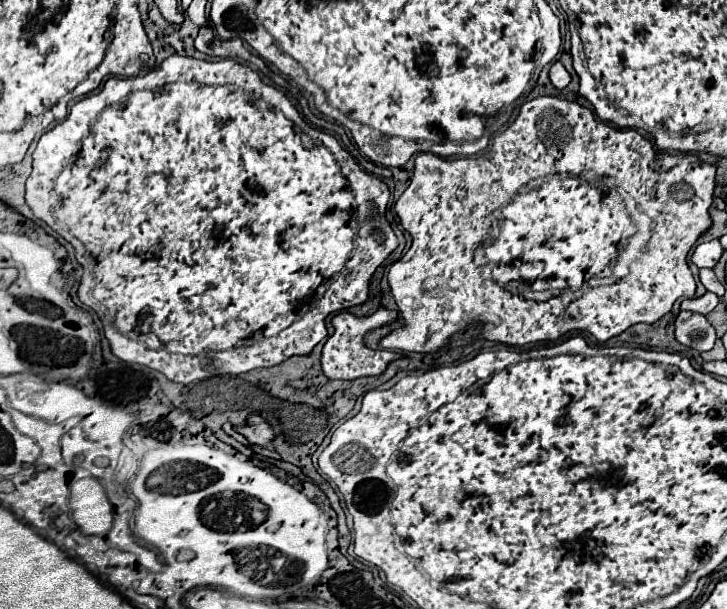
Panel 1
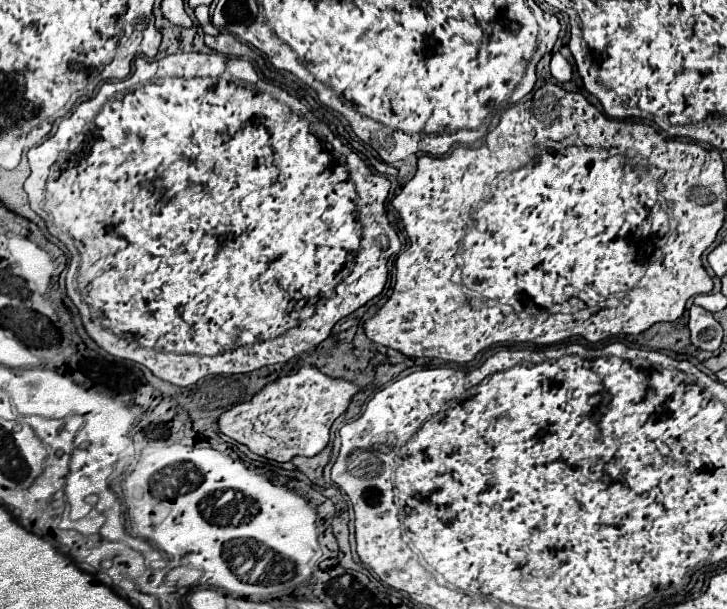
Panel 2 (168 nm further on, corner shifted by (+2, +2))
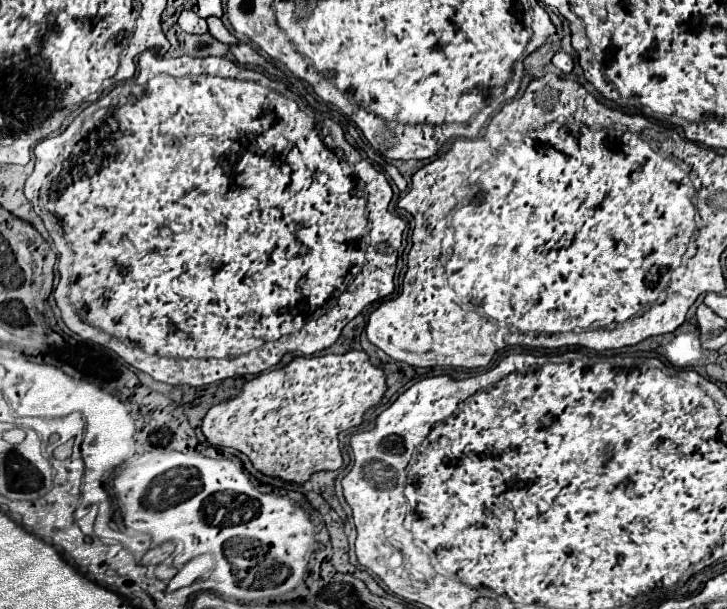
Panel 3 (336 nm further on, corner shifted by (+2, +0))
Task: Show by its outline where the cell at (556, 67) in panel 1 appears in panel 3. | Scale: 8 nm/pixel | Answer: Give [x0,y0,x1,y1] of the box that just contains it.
[551,51,573,75]

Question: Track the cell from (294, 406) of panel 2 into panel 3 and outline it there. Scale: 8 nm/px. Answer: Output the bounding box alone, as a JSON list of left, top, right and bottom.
[203,351,385,483]

